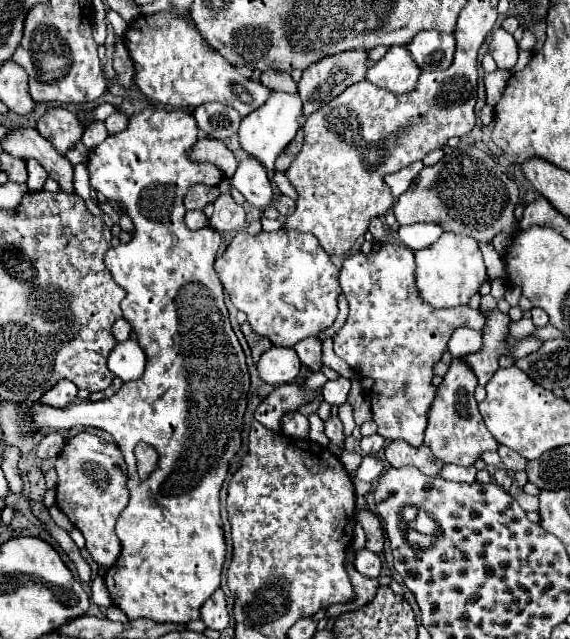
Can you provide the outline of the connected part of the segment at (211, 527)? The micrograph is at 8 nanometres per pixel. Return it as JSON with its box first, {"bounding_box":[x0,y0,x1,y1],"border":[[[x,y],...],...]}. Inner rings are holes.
{"bounding_box":[26,109,250,623],"border":[[[144,109],[142,113],[138,115],[132,115],[130,117],[130,125],[126,131],[118,133],[118,135],[108,135],[98,147],[94,147],[88,155],[88,171],[90,171],[90,183],[92,183],[92,189],[102,193],[106,199],[114,201],[116,205],[120,205],[124,209],[124,213],[132,219],[134,223],[134,233],[132,233],[132,241],[126,243],[126,245],[118,245],[118,247],[112,247],[108,253],[106,253],[106,267],[108,271],[112,273],[114,281],[126,291],[126,297],[122,299],[120,307],[122,307],[122,317],[132,325],[136,337],[138,337],[138,345],[144,349],[146,353],[146,371],[144,375],[138,379],[138,381],[130,381],[130,383],[124,383],[112,397],[106,397],[102,401],[82,401],[82,403],[72,403],[70,407],[66,409],[56,409],[56,407],[50,407],[50,405],[32,405],[26,413],[26,419],[30,421],[32,429],[38,431],[42,427],[52,427],[52,429],[58,429],[58,431],[68,431],[70,427],[98,427],[98,429],[104,429],[106,433],[110,433],[114,437],[114,441],[118,443],[120,451],[124,453],[126,457],[126,463],[128,463],[128,489],[130,489],[130,503],[128,507],[122,511],[118,523],[116,523],[116,535],[122,543],[122,553],[118,557],[118,561],[114,563],[114,567],[110,567],[104,575],[104,581],[106,581],[106,587],[110,591],[110,597],[112,597],[112,603],[122,609],[126,613],[128,619],[140,619],[140,617],[148,617],[148,619],[154,619],[158,623],[164,623],[164,621],[170,621],[170,623],[190,623],[194,619],[200,617],[200,607],[202,603],[220,587],[220,573],[222,573],[222,567],[224,567],[224,551],[226,551],[226,543],[224,543],[224,533],[222,533],[222,521],[220,521],[220,501],[218,501],[218,495],[220,495],[220,489],[222,489],[222,483],[228,475],[228,465],[230,465],[230,459],[240,451],[240,445],[242,445],[242,429],[244,429],[244,413],[246,413],[246,405],[248,405],[248,387],[250,387],[250,375],[248,375],[248,367],[246,367],[246,357],[244,357],[244,351],[230,327],[230,319],[228,319],[228,309],[224,305],[224,293],[222,293],[222,283],[220,279],[216,277],[216,271],[214,271],[214,259],[216,259],[216,251],[222,243],[222,235],[212,229],[212,227],[206,227],[206,229],[200,229],[200,231],[190,231],[186,225],[184,225],[184,197],[190,189],[190,185],[194,183],[204,183],[208,186],[217,186],[222,181],[222,171],[212,165],[212,163],[192,163],[188,157],[186,157],[186,149],[190,149],[198,139],[198,127],[196,127],[196,121],[194,117],[188,113],[188,111],[166,111],[166,109]],[[140,441],[146,441],[150,443],[160,459],[158,459],[158,465],[156,469],[148,475],[146,481],[140,481],[138,477],[138,469],[136,469],[136,457],[134,457],[134,447],[140,443]]]}

